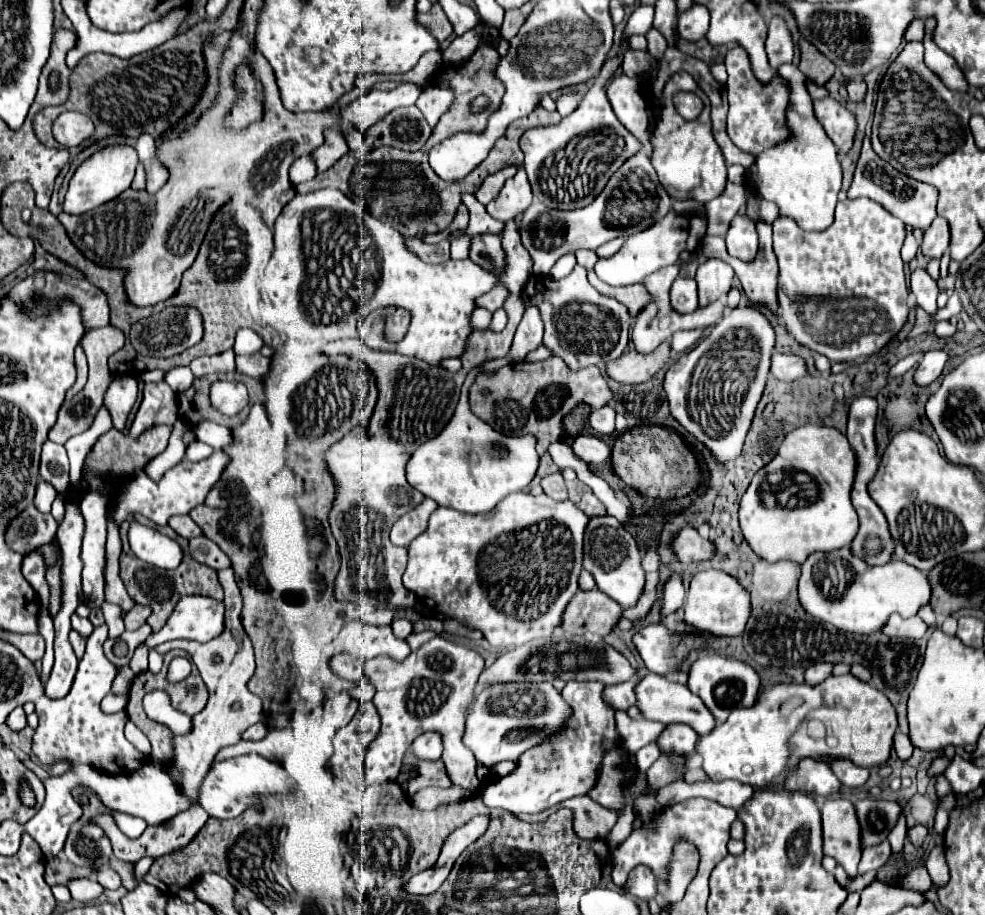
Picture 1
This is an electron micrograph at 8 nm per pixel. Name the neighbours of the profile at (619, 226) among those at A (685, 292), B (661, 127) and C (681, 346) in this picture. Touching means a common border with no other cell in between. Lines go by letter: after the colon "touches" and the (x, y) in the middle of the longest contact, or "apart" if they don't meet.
A: apart
B: touches (660, 181)
C: apart

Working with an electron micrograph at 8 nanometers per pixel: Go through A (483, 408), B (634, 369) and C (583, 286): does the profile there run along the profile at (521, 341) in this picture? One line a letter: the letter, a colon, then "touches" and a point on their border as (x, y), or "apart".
A: touches (507, 364)
B: apart
C: touches (540, 318)

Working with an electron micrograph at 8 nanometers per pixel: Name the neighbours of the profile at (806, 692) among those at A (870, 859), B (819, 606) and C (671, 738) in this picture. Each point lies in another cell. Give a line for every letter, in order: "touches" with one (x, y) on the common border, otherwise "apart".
A: apart
B: apart
C: touches (695, 744)

